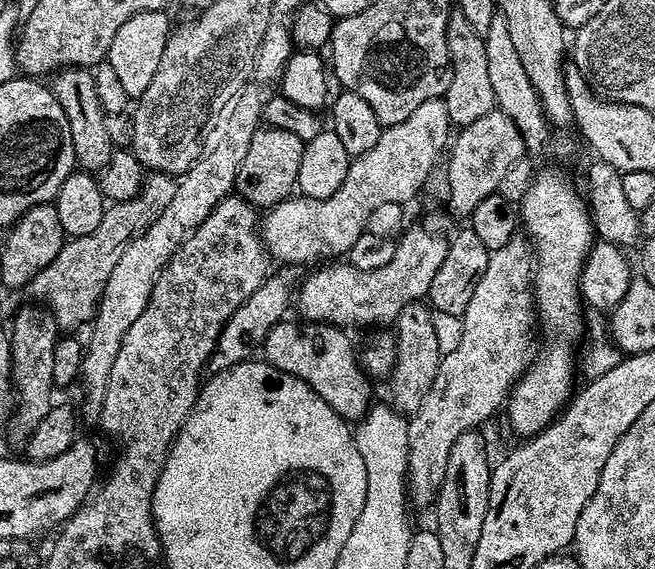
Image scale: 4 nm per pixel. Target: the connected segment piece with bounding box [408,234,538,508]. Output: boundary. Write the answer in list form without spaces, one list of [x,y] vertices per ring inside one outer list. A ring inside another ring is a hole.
[[[523,235],[512,236],[506,246],[488,253],[486,271],[462,317],[462,342],[441,356],[430,394],[408,420],[408,494],[415,507],[429,507],[435,501],[454,442],[505,407],[512,388],[537,355],[533,271],[534,253]]]

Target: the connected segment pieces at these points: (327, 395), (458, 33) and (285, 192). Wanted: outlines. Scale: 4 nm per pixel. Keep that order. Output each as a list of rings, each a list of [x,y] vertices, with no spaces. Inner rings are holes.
[[[285,318],[276,324],[266,334],[262,345],[262,356],[267,363],[272,364],[278,370],[289,372],[291,376],[297,376],[322,402],[326,402],[332,409],[338,413],[342,419],[349,422],[358,422],[368,413],[370,405],[373,403],[372,384],[367,372],[360,366],[360,357],[358,355],[357,345],[352,345],[352,340],[345,329],[323,322],[299,322],[295,324],[291,318]]]
[[[452,10],[448,13],[446,46],[452,63],[452,77],[450,86],[442,98],[446,102],[449,121],[456,126],[478,122],[478,118],[486,118],[486,114],[490,114],[496,108],[494,90],[490,87],[484,37],[478,30],[474,30],[474,26],[470,26],[470,22],[466,22],[465,15],[459,10]]]
[[[261,126],[250,141],[242,166],[238,166],[235,187],[238,195],[260,210],[267,210],[289,199],[297,191],[298,165],[302,162],[304,142],[298,134],[290,134],[290,130]]]

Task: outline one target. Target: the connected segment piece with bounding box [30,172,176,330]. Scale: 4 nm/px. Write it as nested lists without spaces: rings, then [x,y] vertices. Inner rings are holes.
[[[152,172],[140,187],[138,196],[109,203],[102,214],[102,222],[98,222],[94,230],[69,239],[58,258],[34,277],[30,285],[31,299],[51,310],[57,329],[76,330],[72,328],[80,328],[84,323],[85,327],[95,317],[106,278],[110,278],[118,258],[122,258],[122,250],[126,250],[126,246],[141,236],[166,206],[170,206],[175,189],[173,177],[164,172]]]

